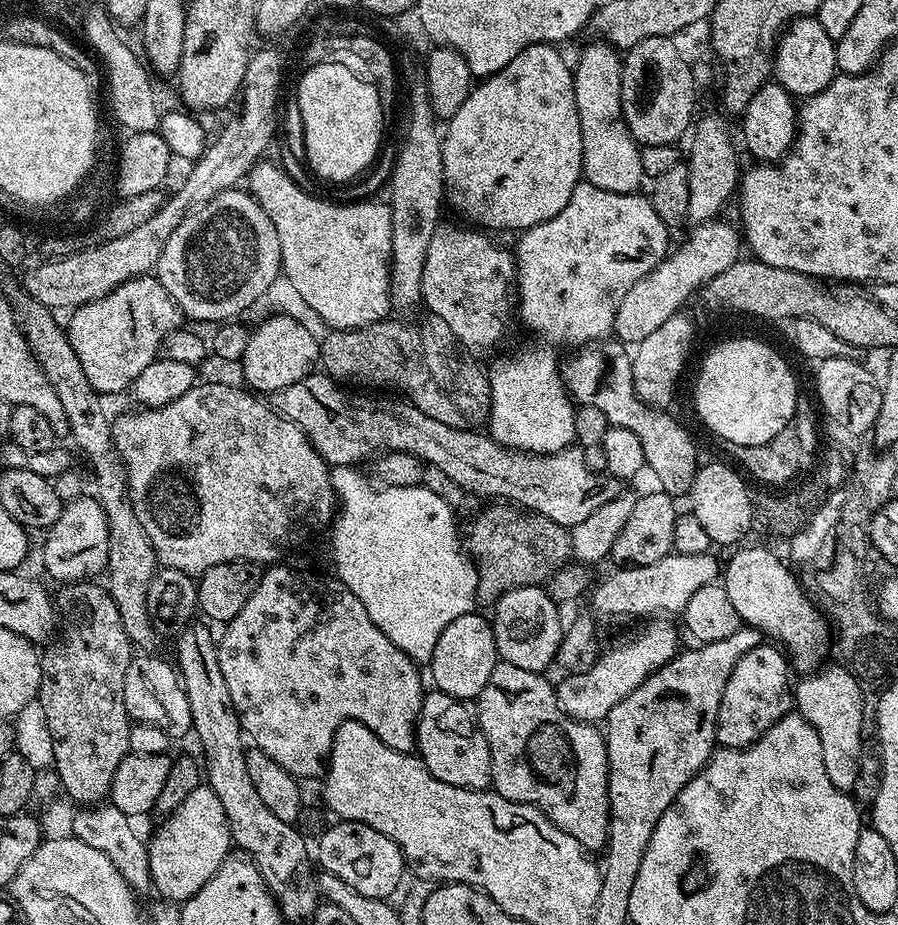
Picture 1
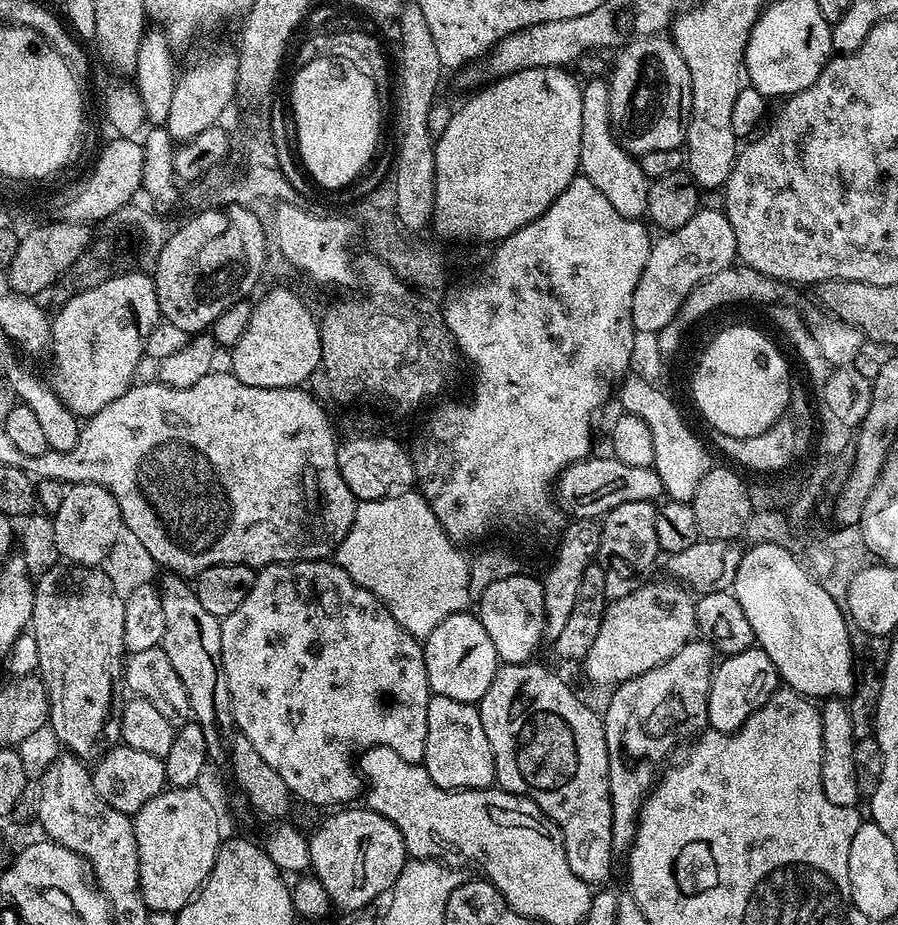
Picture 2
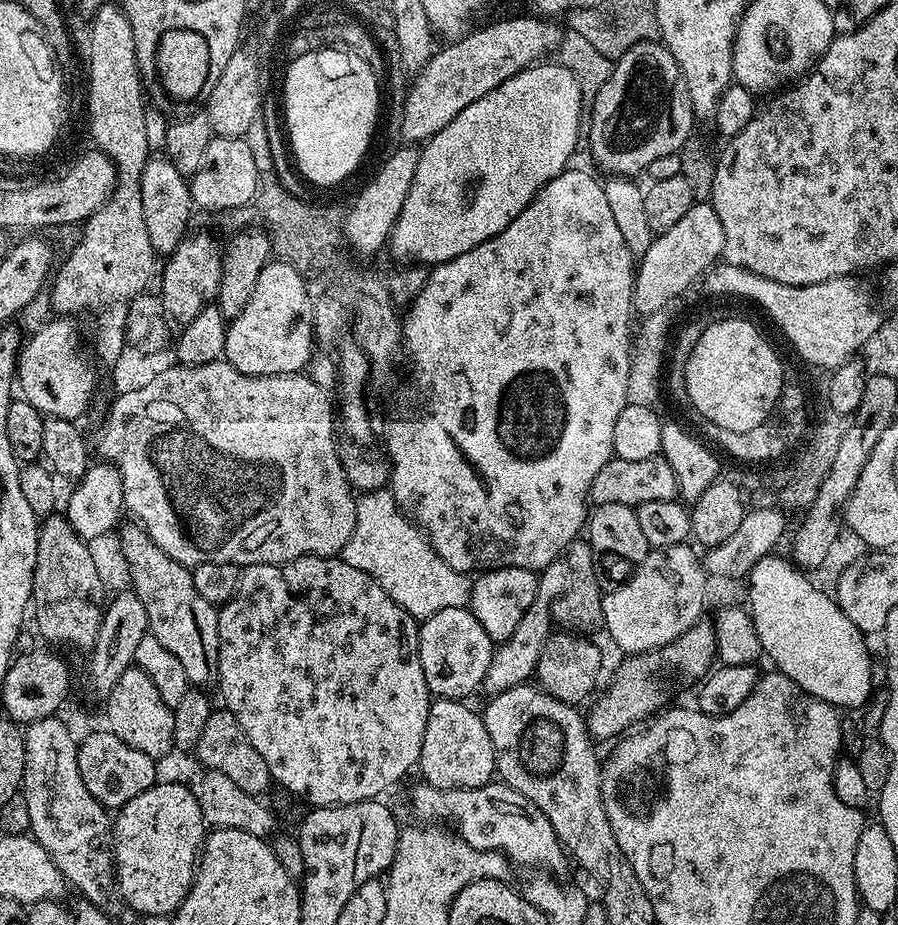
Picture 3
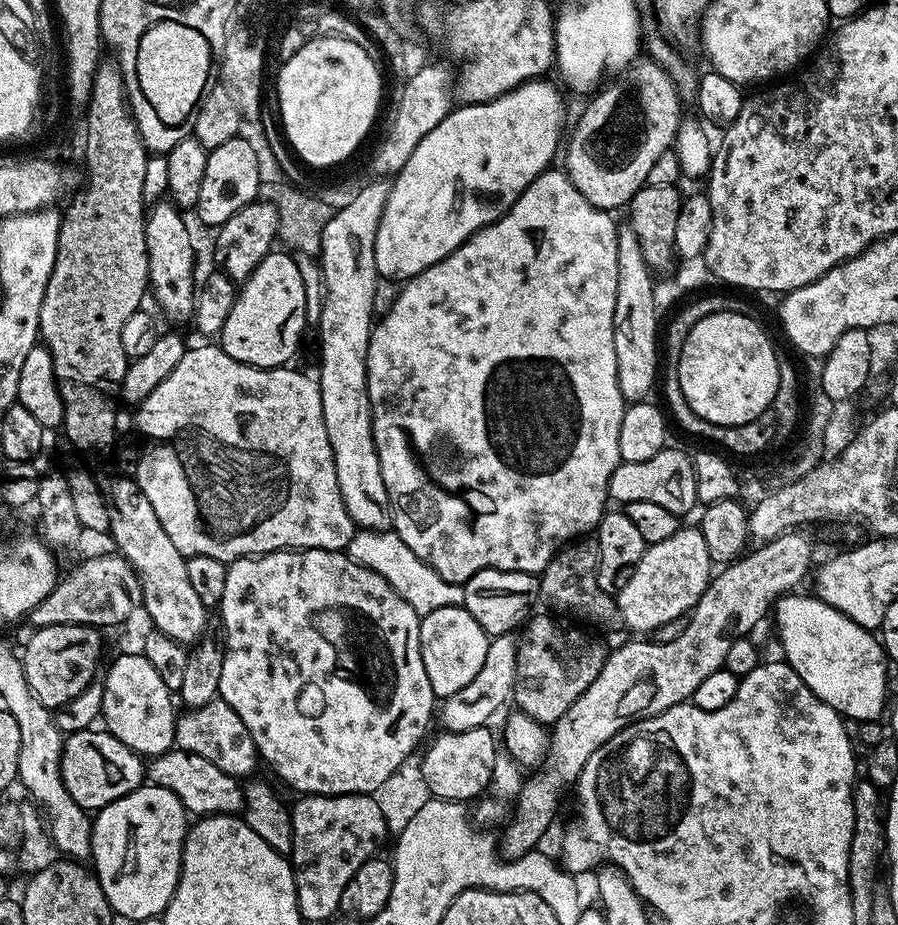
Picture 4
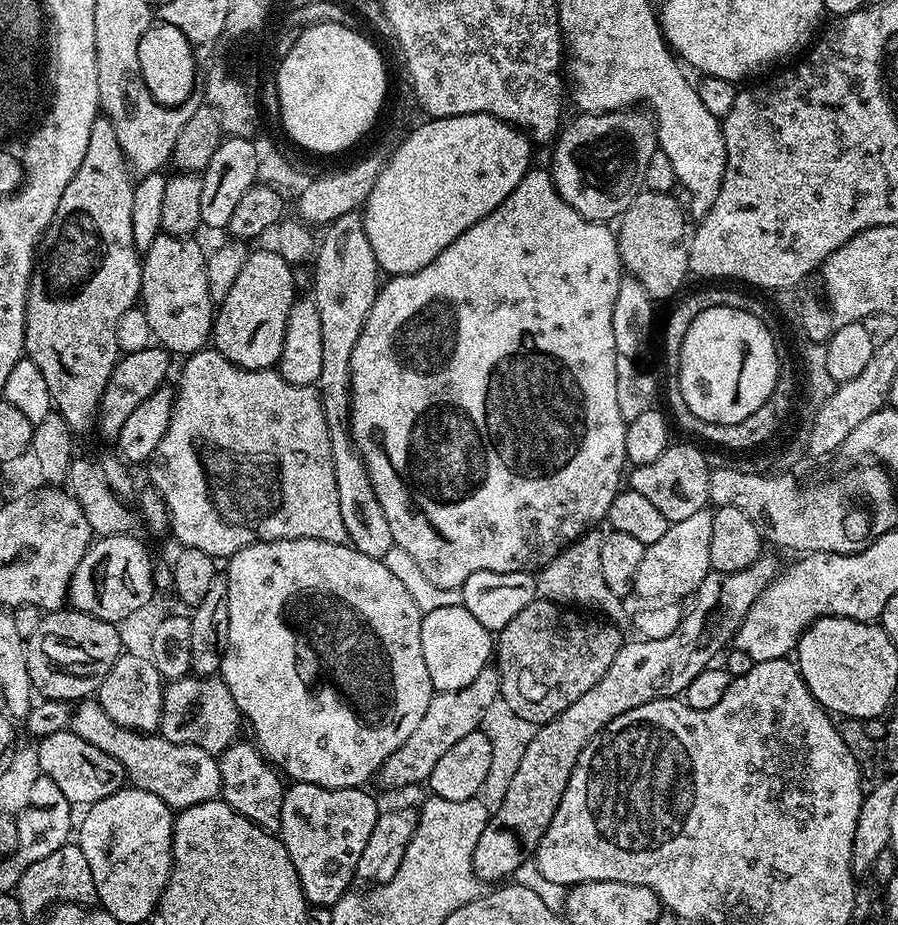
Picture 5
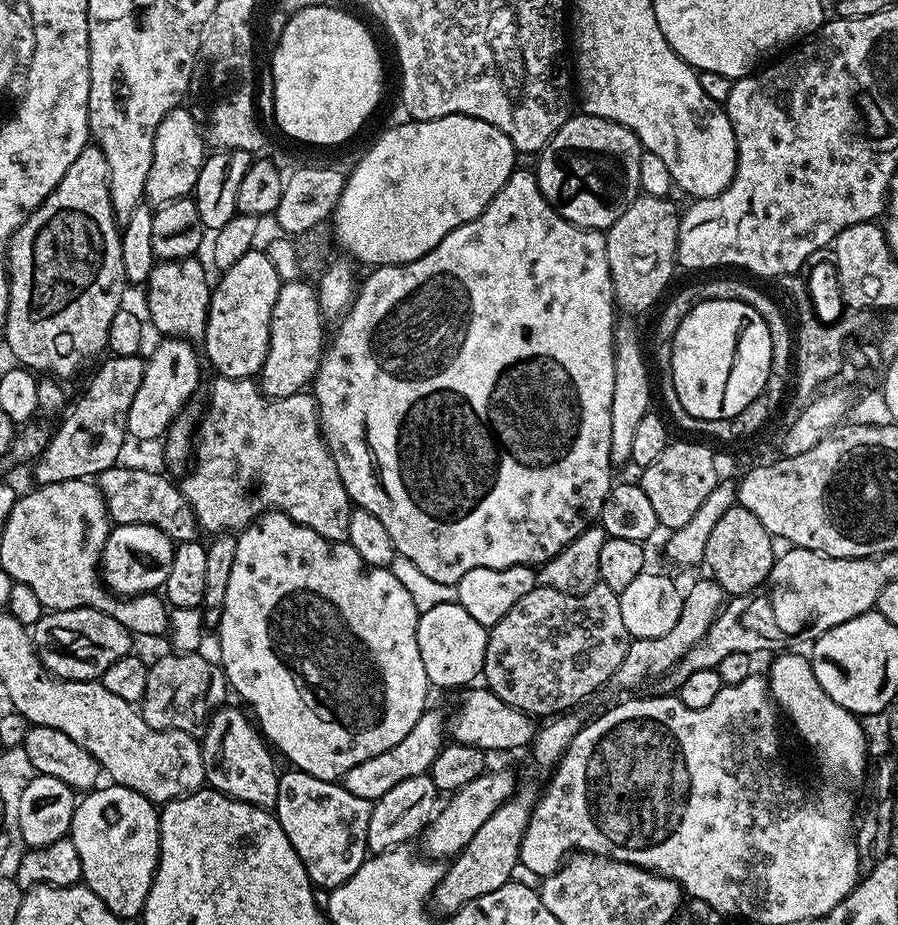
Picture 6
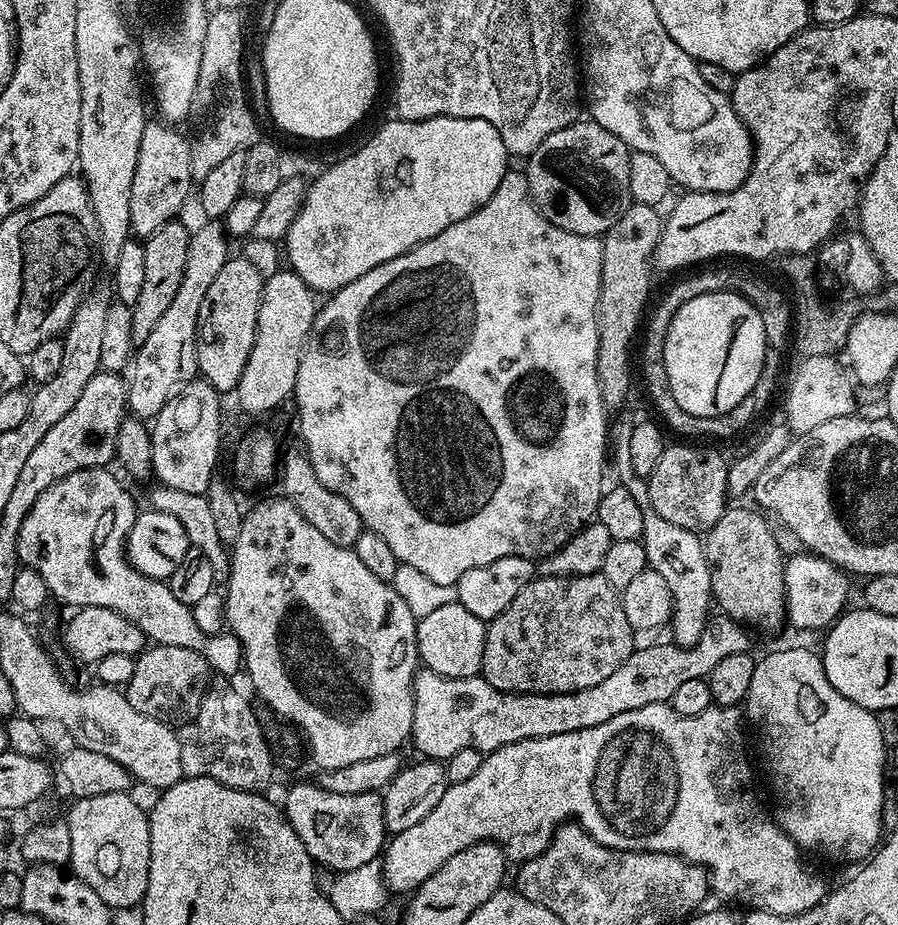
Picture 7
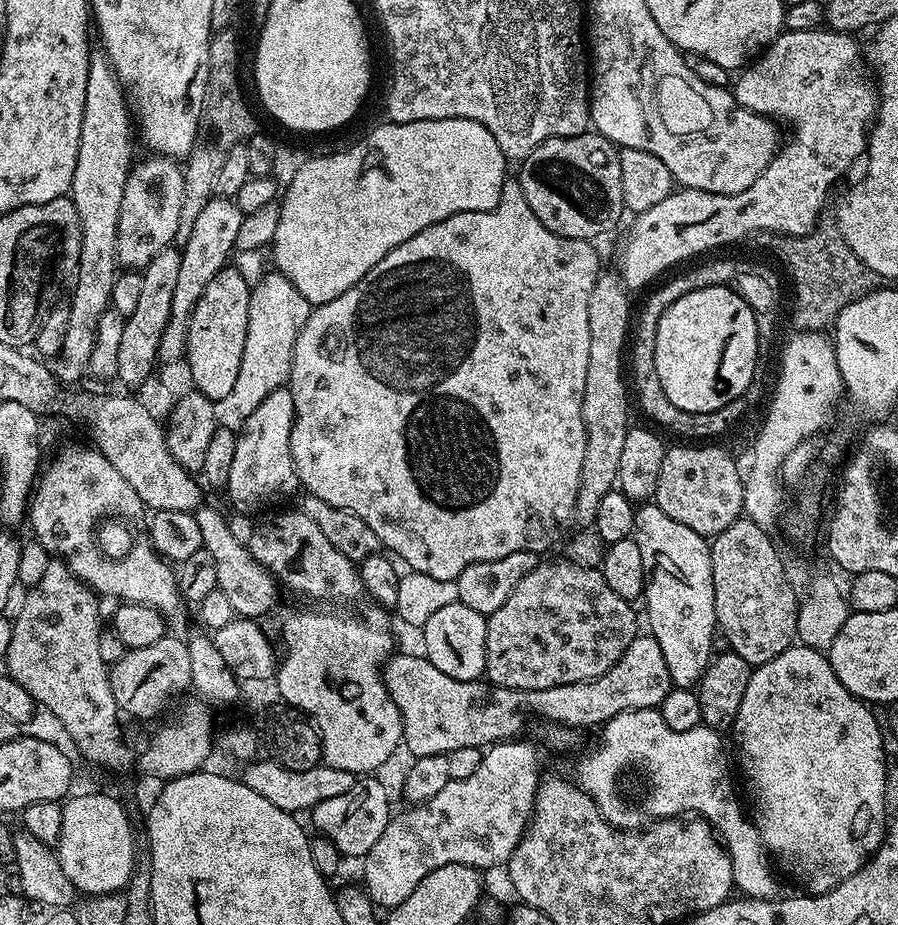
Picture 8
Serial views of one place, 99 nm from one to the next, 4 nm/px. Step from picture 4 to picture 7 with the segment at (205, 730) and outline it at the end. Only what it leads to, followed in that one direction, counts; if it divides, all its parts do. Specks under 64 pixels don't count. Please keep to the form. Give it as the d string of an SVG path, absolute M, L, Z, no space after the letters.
M157 644L145 647L135 657L134 672L123 693L130 705L141 714L171 726L191 725L202 706L202 698L210 687L208 676L210 677L210 669L204 656L182 646Z

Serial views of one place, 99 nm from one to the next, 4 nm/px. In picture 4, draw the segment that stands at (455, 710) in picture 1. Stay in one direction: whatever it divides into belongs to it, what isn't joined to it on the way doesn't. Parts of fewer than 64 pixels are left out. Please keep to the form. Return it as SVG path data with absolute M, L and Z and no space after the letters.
M491 727L475 728L474 730L462 730L461 732L441 731L440 736L433 735L430 743L423 749L424 760L419 761L422 776L426 780L431 795L437 800L458 800L461 802L472 802L483 797L496 772L496 748L498 752L498 740L492 737Z

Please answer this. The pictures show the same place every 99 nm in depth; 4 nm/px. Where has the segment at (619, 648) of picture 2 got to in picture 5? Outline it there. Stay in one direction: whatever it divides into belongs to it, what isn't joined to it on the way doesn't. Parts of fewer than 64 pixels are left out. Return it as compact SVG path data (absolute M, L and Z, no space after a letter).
M711 507L698 510L698 514L690 514L690 518L673 520L668 525L666 534L658 538L658 542L647 545L642 558L642 566L638 566L635 595L662 596L658 598L691 597L696 588L706 578L708 572L713 571L710 562L710 537L712 533Z

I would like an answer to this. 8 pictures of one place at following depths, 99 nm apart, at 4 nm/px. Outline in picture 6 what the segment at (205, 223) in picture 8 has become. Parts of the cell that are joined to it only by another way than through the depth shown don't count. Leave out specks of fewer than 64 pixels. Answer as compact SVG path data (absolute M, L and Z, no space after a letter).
M164 338L160 341L161 344L146 356L142 384L130 405L127 435L132 440L159 441L171 426L172 420L192 400L191 396L200 384L201 357L197 349L185 339Z

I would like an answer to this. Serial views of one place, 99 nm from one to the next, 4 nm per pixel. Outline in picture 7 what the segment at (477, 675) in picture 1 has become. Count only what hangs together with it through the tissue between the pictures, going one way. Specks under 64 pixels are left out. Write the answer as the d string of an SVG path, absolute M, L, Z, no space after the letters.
M459 602L441 606L434 614L426 614L416 625L416 650L423 667L450 678L475 676L480 671L484 649L485 621L479 620Z

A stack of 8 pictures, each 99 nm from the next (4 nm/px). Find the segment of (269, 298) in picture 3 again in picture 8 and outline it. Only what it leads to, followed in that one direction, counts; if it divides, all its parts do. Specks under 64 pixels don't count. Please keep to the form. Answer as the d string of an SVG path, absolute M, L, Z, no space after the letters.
M225 266L210 286L202 290L198 304L190 314L188 341L184 356L193 375L192 387L213 402L227 401L237 381L238 368L242 363L246 343L247 318L249 315L251 288L233 266Z

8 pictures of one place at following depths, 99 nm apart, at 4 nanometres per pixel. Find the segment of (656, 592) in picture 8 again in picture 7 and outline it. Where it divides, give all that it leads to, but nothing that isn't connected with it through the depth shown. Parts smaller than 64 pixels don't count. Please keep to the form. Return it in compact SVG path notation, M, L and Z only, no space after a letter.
M620 420L610 428L610 468L616 471L619 487L630 490L630 495L642 506L642 526L644 534L642 543L646 550L648 568L657 571L666 582L672 595L672 616L670 629L671 639L682 648L692 648L702 638L708 626L710 613L708 607L713 607L712 587L710 586L710 566L706 562L704 545L701 537L690 530L682 530L682 526L674 526L674 522L666 522L666 518L658 515L658 510L650 506L648 497L648 482L639 476L630 459L630 434L633 421Z

